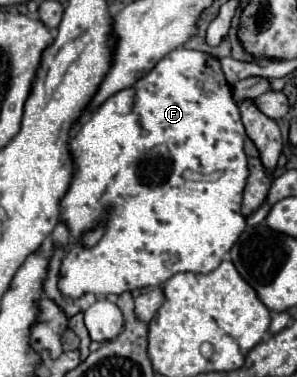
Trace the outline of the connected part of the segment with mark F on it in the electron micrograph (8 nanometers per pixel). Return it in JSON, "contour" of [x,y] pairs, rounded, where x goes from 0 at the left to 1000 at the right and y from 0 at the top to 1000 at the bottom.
{"contour":[[[586,130],[572,135],[552,156],[539,156],[525,167],[525,178],[492,194],[478,210],[465,210],[444,231],[411,236],[397,247],[384,247],[377,257],[364,257],[343,279],[330,279],[303,316],[283,321],[283,332],[263,342],[263,353],[242,363],[236,374],[236,401],[256,432],[256,459],[242,475],[242,491],[229,501],[229,512],[209,528],[209,586],[236,602],[236,618],[256,629],[256,639],[269,639],[276,618],[296,607],[316,607],[337,586],[357,586],[364,576],[364,607],[350,618],[350,629],[330,639],[330,650],[290,660],[269,645],[249,660],[229,660],[215,692],[209,692],[209,714],[202,714],[202,772],[236,788],[236,793],[269,793],[283,777],[323,782],[323,788],[357,788],[370,777],[404,782],[418,772],[451,772],[471,761],[539,761],[559,751],[559,740],[572,740],[579,729],[606,724],[606,719],[646,719],[646,724],[707,724],[721,719],[747,682],[774,666],[774,655],[801,639],[801,623],[828,607],[828,581],[808,565],[808,538],[815,538],[815,501],[828,491],[835,475],[835,422],[822,406],[822,369],[828,369],[828,347],[822,332],[808,321],[808,289],[781,257],[781,236],[747,194],[741,178],[741,156],[687,141],[687,135],[660,135],[660,130]]]}

